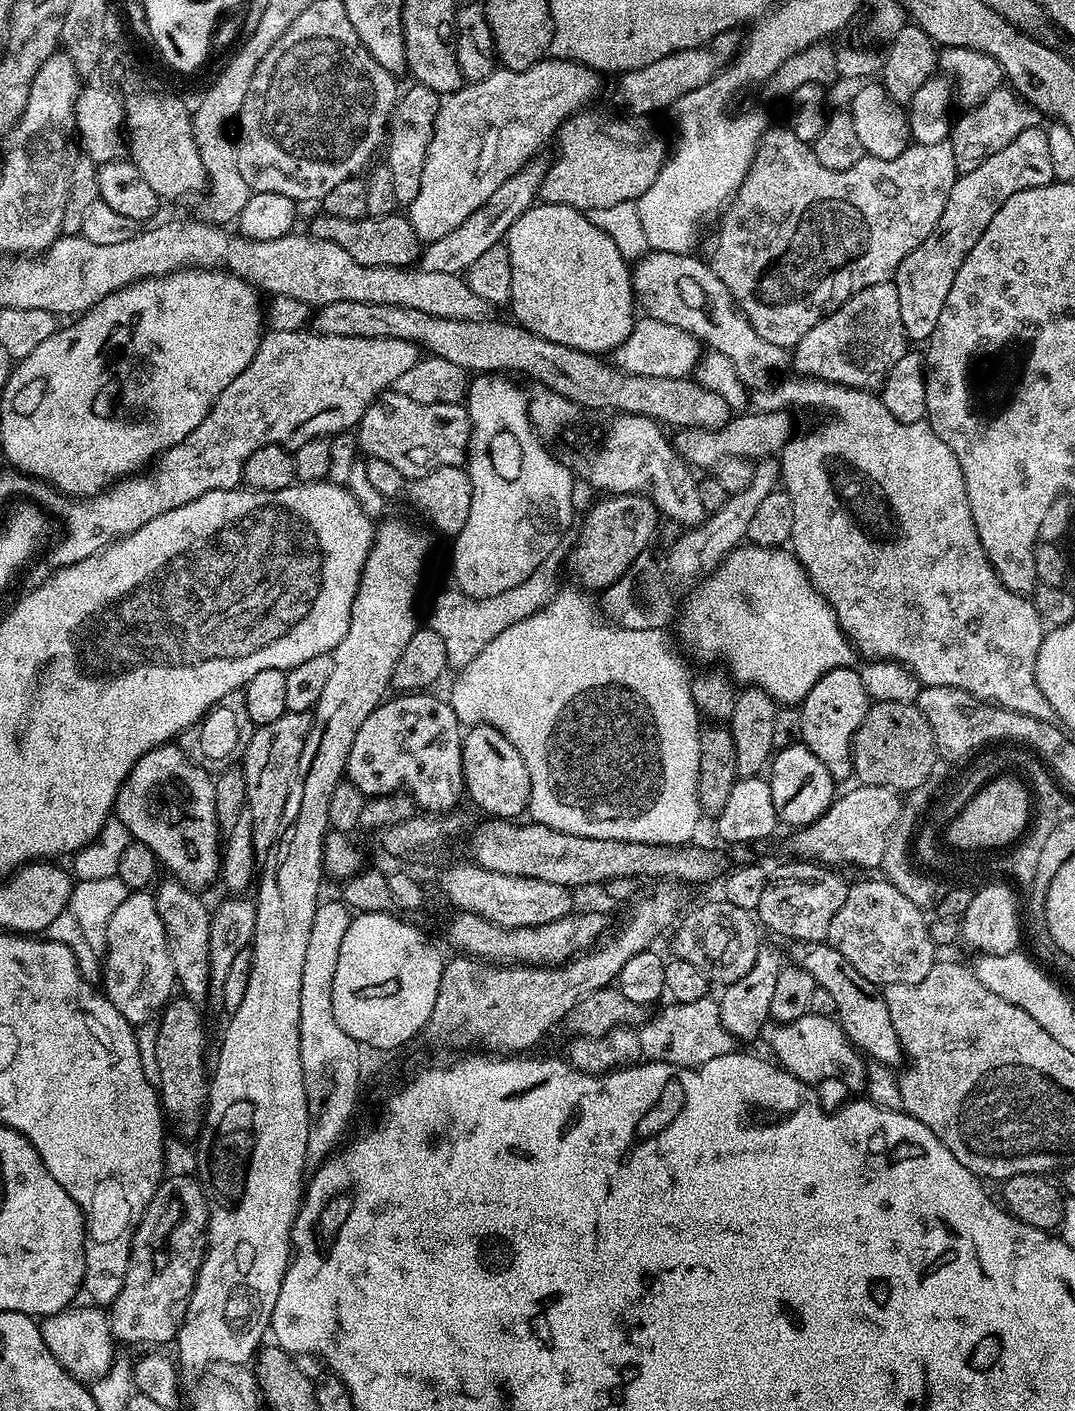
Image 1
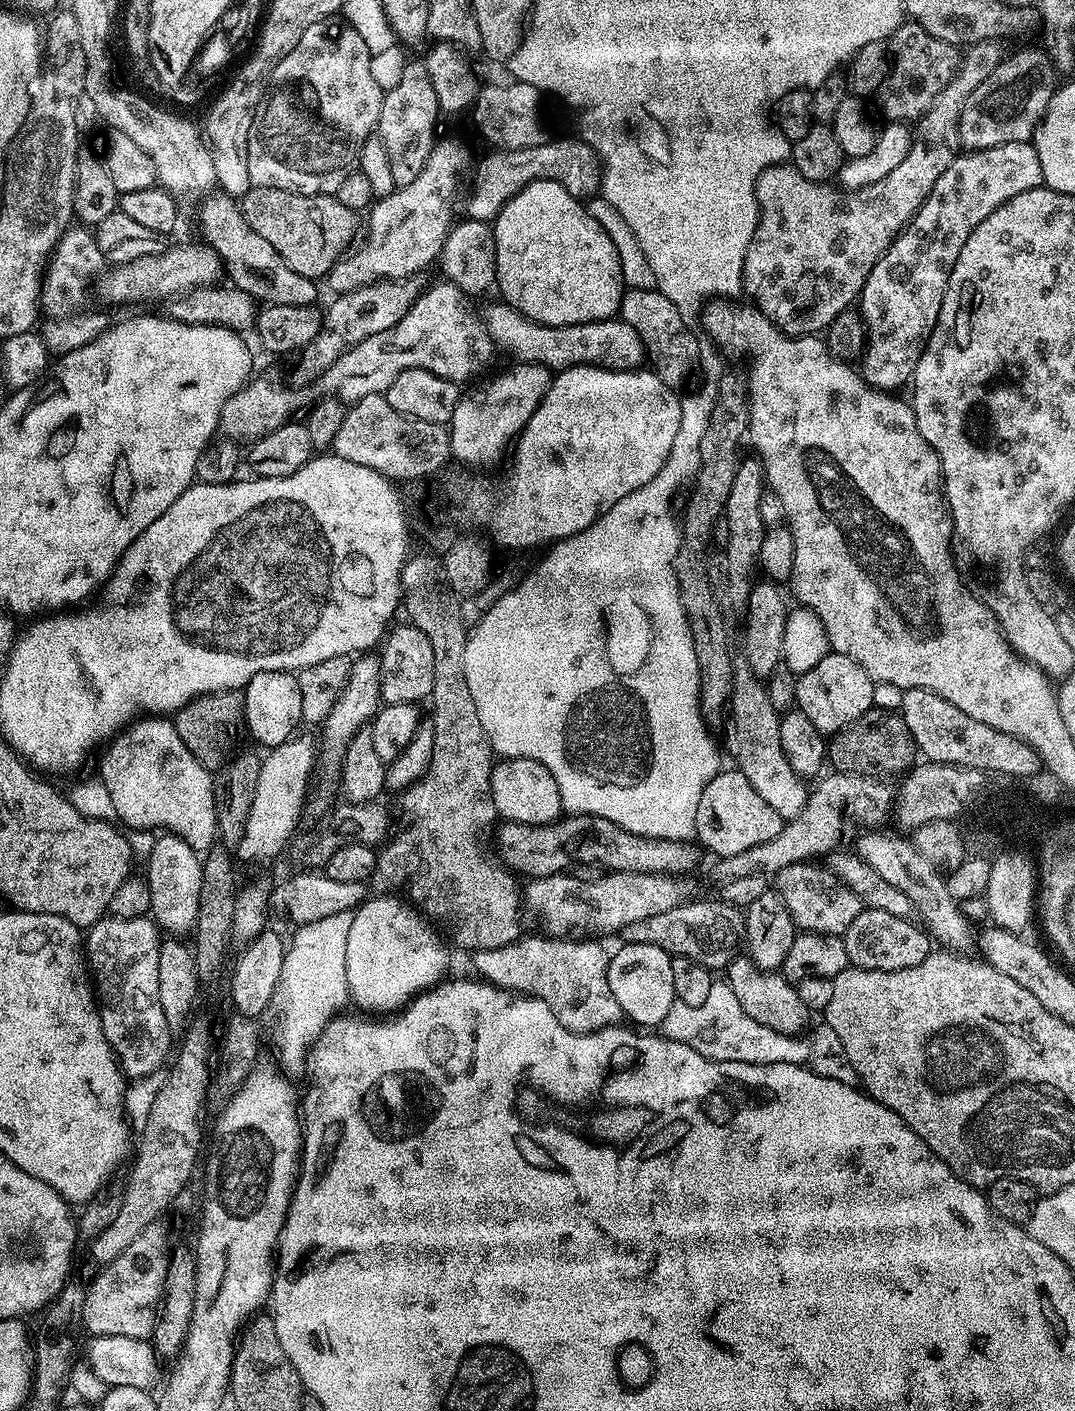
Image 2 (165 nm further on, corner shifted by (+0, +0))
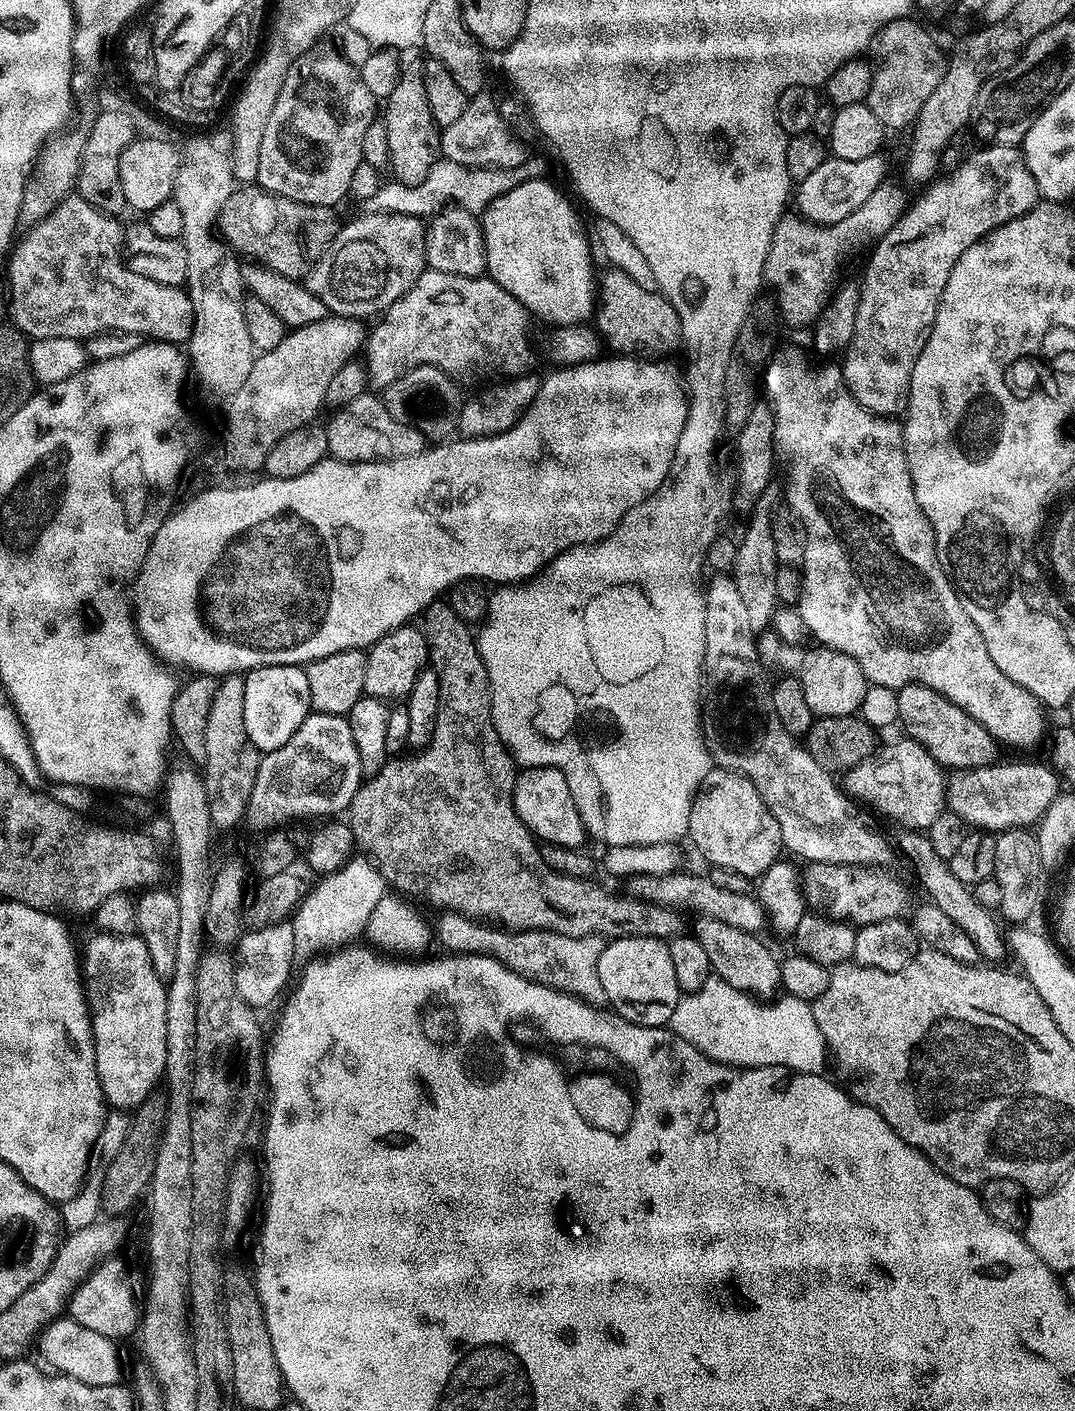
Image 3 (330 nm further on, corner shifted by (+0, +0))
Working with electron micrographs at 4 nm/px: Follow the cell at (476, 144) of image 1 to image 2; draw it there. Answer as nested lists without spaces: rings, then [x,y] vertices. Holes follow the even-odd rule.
[[[437,139],[422,174],[418,174],[410,186],[397,188],[373,203],[367,213],[368,220],[366,216],[368,241],[337,260],[328,271],[326,283],[333,288],[333,293],[353,292],[379,280],[407,280],[409,276],[423,273],[423,268],[431,264],[433,267],[454,223],[452,211],[456,208],[460,179],[468,167],[473,167],[471,164],[472,156],[462,141]]]

